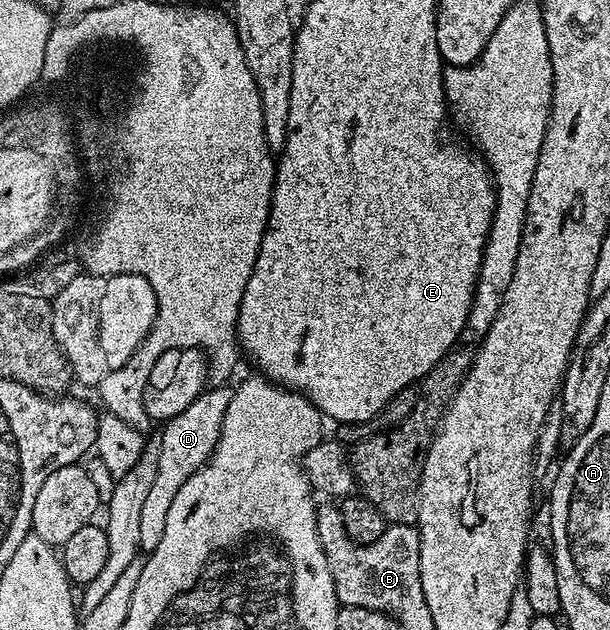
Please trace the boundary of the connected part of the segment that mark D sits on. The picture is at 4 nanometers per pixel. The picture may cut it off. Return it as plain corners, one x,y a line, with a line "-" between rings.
228,385
207,388
198,395
188,409
184,409
183,413
177,414
163,424
162,435
158,437
156,478
141,512
140,548
143,552
154,551
156,545
160,543
164,533
164,520
168,517
169,506
172,505
172,500
179,492
180,486
184,485
184,481
192,473
209,462
222,432
224,412
233,396
234,390

